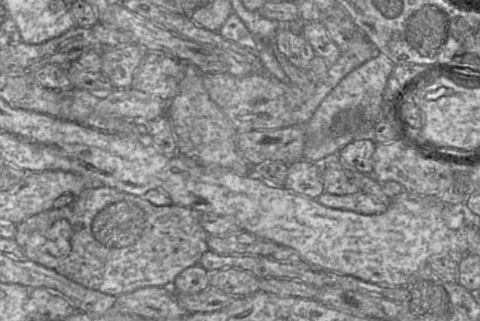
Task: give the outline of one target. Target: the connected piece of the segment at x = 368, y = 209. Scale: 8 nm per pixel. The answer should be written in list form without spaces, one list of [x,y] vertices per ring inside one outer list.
[[[360,190],[348,195],[335,195],[324,192],[316,200],[326,207],[350,210],[365,215],[380,214],[387,209],[386,205]]]

